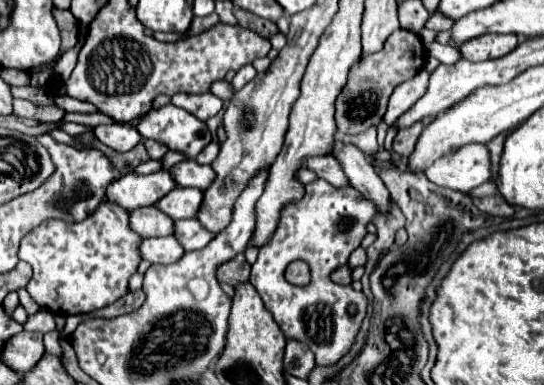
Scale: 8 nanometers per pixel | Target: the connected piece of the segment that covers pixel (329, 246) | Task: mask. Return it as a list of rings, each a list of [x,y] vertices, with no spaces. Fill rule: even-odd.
[[[316,179],[304,185],[302,199],[282,207],[272,239],[260,247],[258,261],[252,265],[254,273],[250,273],[250,281],[254,275],[252,283],[266,309],[272,313],[286,339],[298,339],[312,349],[318,365],[336,363],[348,353],[366,315],[366,297],[352,287],[332,283],[330,273],[348,261],[350,253],[364,239],[366,223],[374,215],[374,203],[358,189],[350,185],[336,189],[324,179]],[[298,259],[310,265],[312,279],[308,285],[292,285],[284,277],[286,267]],[[350,305],[356,305],[354,315],[348,313]]]

